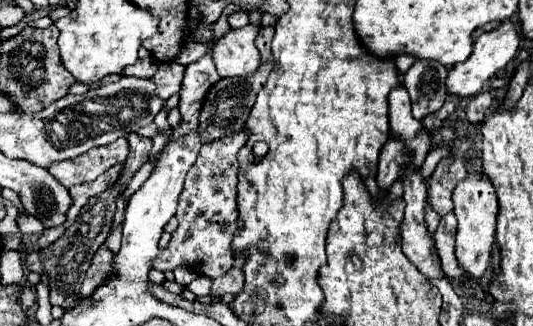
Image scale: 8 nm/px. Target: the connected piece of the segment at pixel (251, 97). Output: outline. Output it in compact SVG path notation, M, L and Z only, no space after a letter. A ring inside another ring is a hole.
M274 26L262 28L256 38L256 48L260 50L260 56L262 56L262 64L260 64L258 72L254 72L246 78L220 78L218 84L214 84L214 88L210 88L210 92L206 92L206 100L200 110L200 128L198 128L202 144L208 144L214 140L220 140L222 136L230 136L234 132L244 130L250 108L254 106L254 100L256 100L256 92L260 92L268 74L274 68L274 60L272 60L272 52L270 52L272 36L274 36Z

